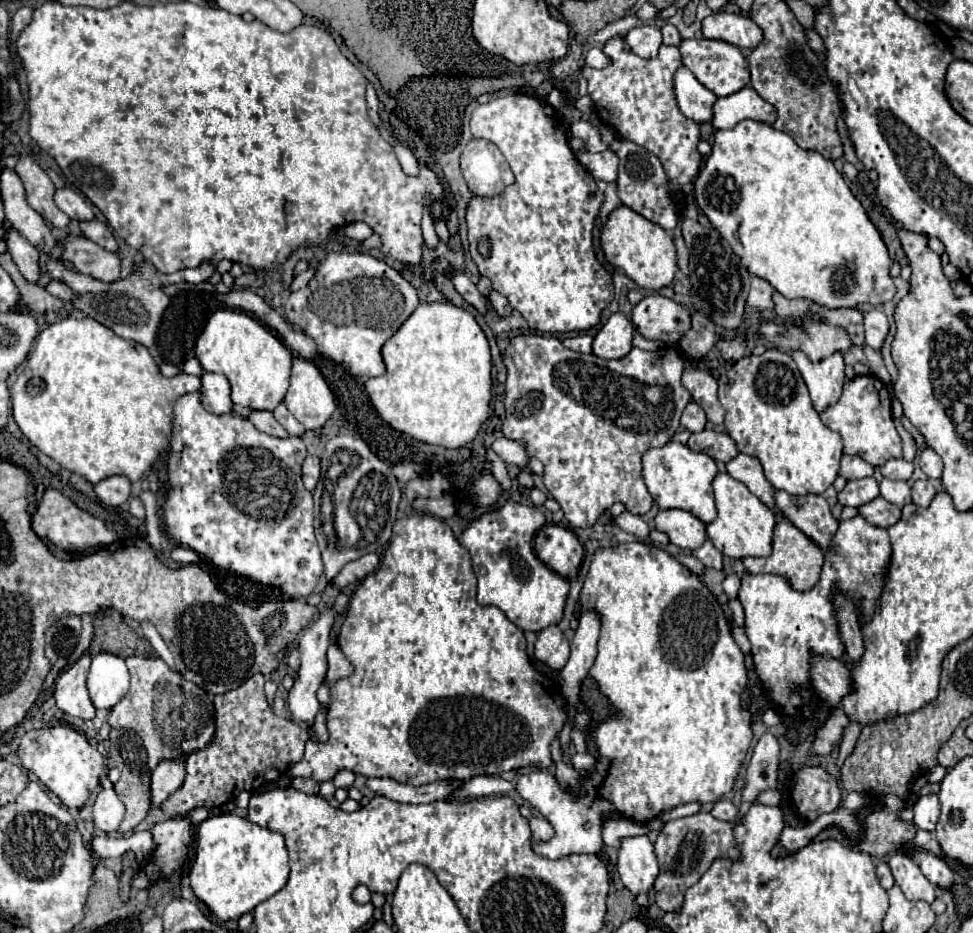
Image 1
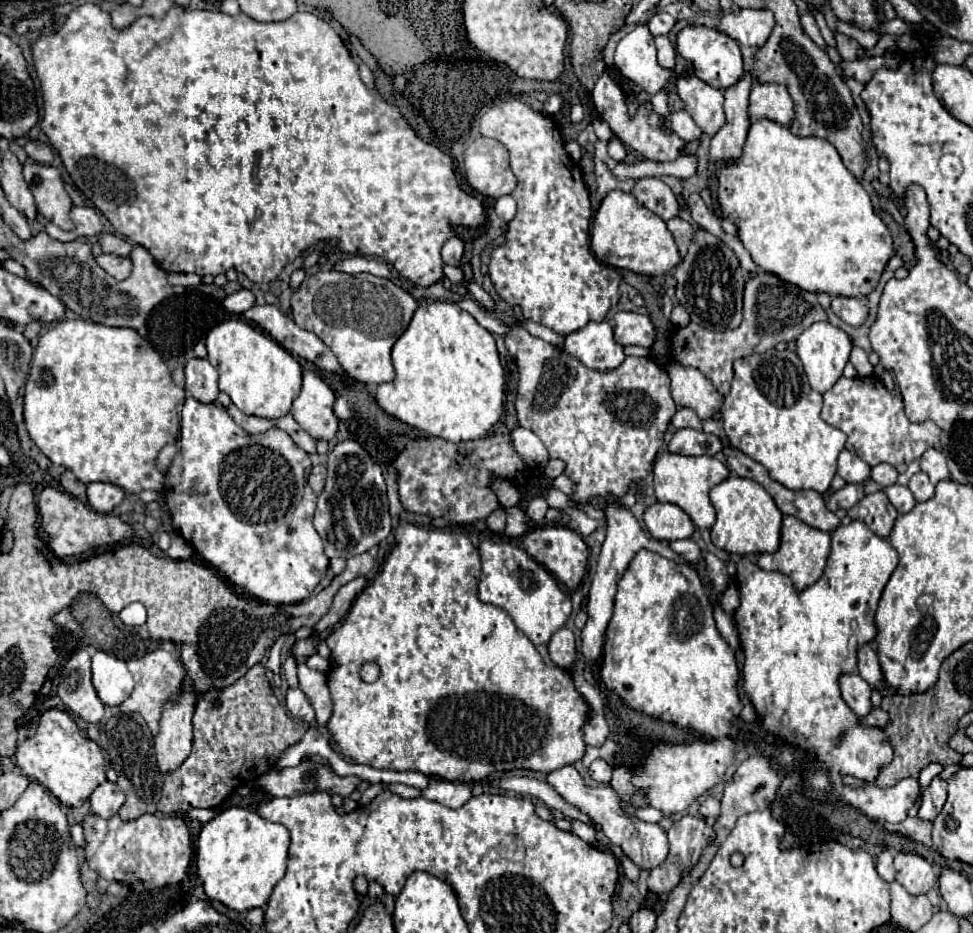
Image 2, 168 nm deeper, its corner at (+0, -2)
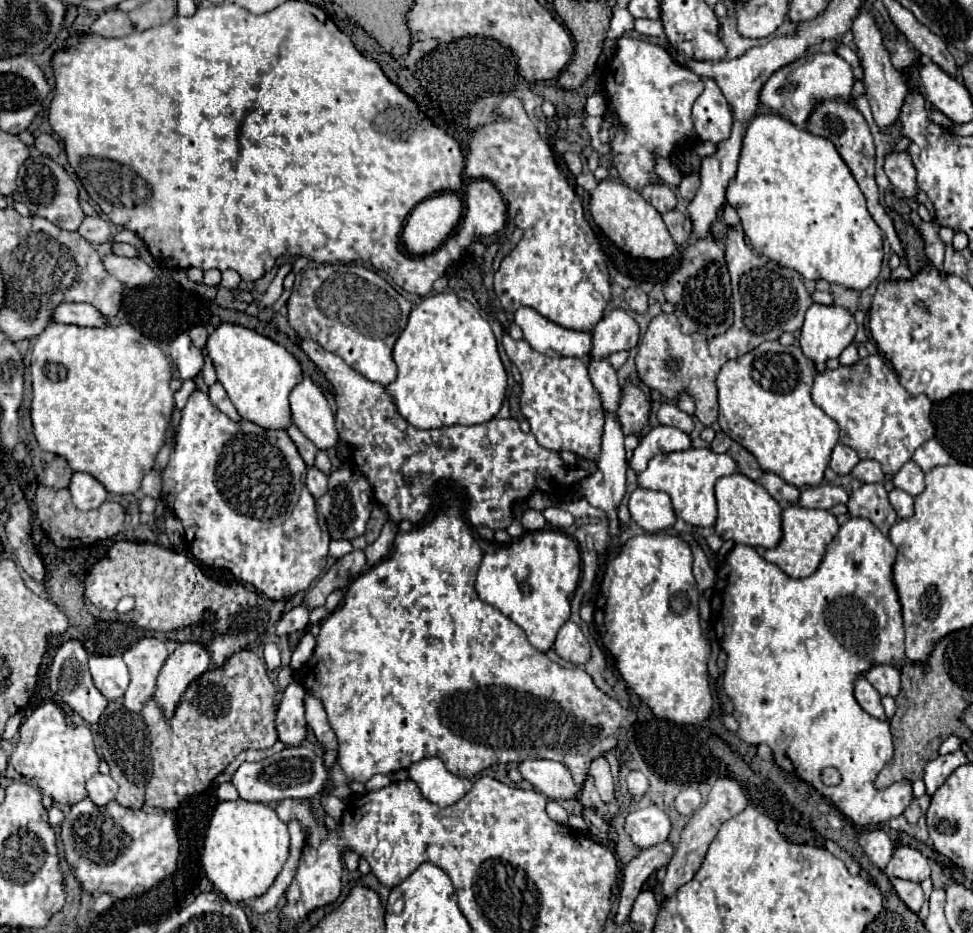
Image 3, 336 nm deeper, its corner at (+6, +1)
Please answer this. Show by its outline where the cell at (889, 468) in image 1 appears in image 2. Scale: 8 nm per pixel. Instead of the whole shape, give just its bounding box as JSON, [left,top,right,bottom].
[871,463,899,487]

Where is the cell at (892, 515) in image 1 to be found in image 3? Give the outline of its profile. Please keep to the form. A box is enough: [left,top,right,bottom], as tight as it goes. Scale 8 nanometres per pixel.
[847,484,897,536]

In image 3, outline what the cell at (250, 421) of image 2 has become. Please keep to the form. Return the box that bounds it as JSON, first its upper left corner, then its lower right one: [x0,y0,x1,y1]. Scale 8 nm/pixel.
[209,382,241,422]

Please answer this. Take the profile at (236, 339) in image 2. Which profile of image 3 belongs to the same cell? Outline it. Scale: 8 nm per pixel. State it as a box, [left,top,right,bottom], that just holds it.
[207,324,303,428]

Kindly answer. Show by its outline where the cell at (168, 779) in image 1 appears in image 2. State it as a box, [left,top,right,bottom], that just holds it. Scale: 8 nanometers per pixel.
[155,677,195,775]

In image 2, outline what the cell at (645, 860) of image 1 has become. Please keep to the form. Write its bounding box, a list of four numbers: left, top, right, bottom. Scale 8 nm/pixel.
[547,765,669,871]

